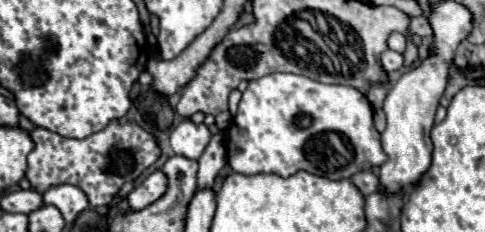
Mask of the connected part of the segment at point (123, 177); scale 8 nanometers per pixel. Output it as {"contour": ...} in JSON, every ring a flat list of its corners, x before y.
{"contour":[[110,121,106,129,92,133,86,139,68,139,48,129,36,129,32,131,32,141,36,147,28,155,26,171,32,189,44,193,52,185,70,183,86,193,90,207,108,205,126,181,138,179,142,171,160,157,156,139,136,123]]}

